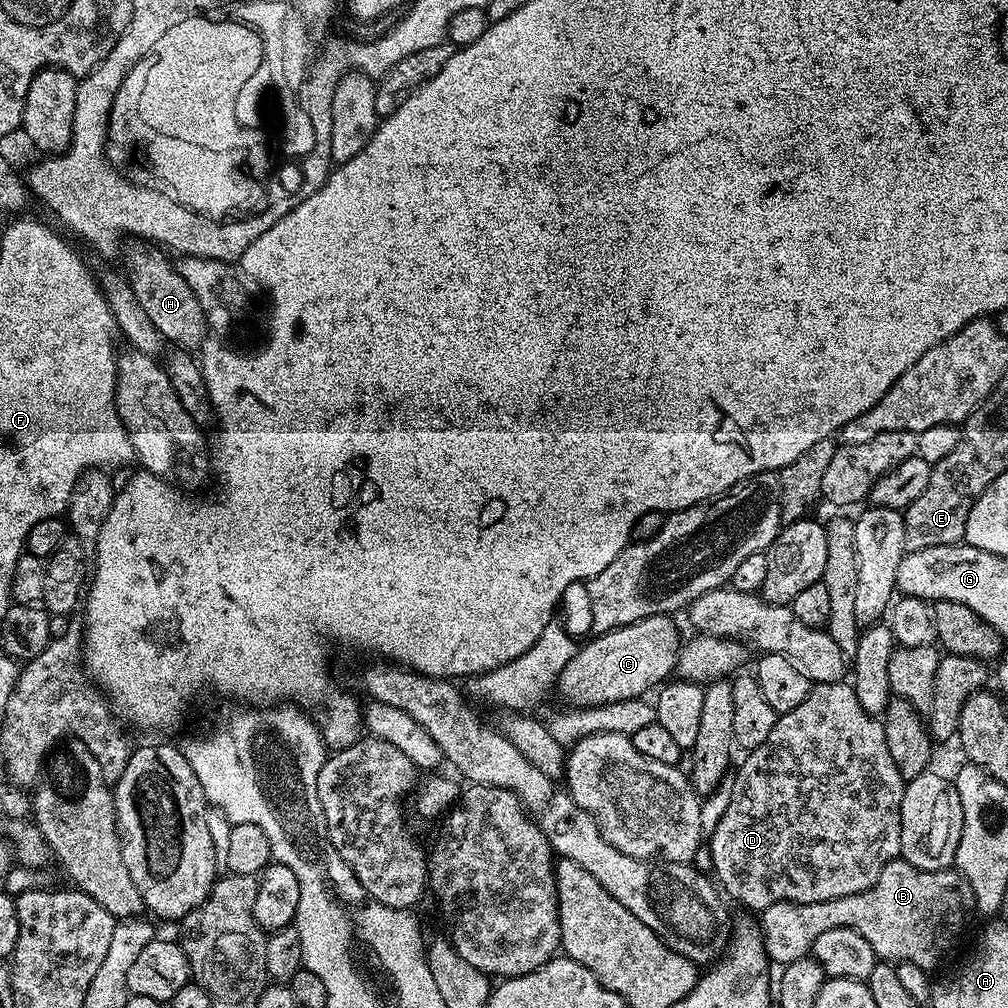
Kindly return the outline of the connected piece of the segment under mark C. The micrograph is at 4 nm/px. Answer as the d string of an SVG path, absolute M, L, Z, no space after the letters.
M671 615L651 616L630 626L593 635L589 644L581 643L577 647L562 670L558 692L576 708L597 708L623 700L638 700L648 694L644 692L651 693L673 675L676 659L680 656L682 639L672 620L675 619Z

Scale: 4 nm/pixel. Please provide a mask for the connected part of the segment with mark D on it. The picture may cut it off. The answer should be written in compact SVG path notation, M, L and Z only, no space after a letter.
M851 683L813 684L810 694L802 698L799 706L794 710L777 715L774 730L766 737L762 746L751 749L748 756L735 769L731 777L732 789L728 792L728 804L723 805L724 813L714 830L714 834L707 841L706 847L712 855L712 872L714 880L722 889L723 895L748 908L763 910L774 906L780 900L788 900L792 904L809 904L810 902L830 902L834 898L844 898L850 894L858 894L867 888L873 888L878 882L878 874L900 856L900 839L902 838L902 794L904 793L905 778L894 764L894 759L886 746L886 737L883 734L883 723L877 717L871 716L862 710L858 702L858 694L853 690Z

